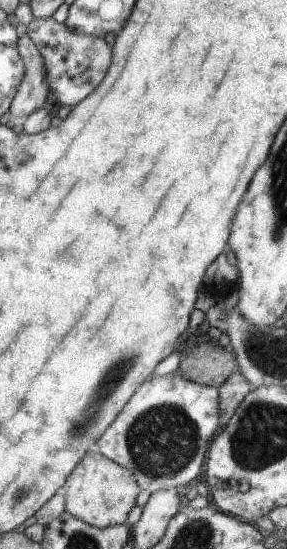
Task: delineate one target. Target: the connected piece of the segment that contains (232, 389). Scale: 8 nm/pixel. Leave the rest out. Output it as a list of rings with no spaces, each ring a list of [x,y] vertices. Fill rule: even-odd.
[[[234,371],[218,387],[219,399],[217,403],[217,415],[219,415],[219,427],[225,427],[229,417],[233,415],[239,401],[254,387],[243,377],[239,371]]]

